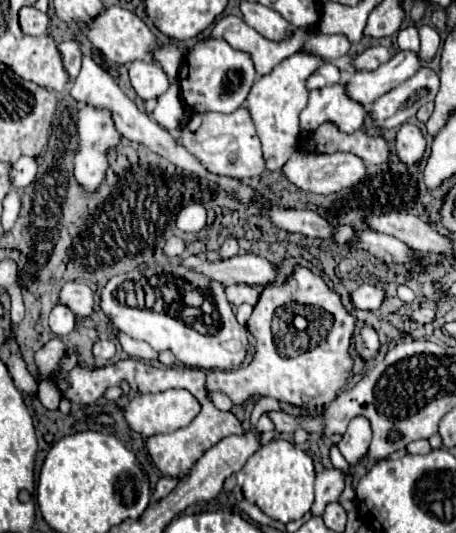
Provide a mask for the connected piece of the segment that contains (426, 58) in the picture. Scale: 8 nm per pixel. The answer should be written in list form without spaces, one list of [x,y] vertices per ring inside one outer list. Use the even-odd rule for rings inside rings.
[[[420,26],[420,60],[422,62],[432,62],[438,48],[440,48],[440,36],[432,26]]]

